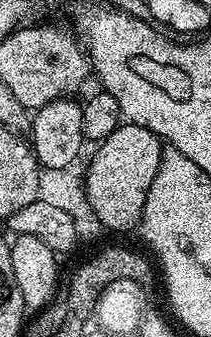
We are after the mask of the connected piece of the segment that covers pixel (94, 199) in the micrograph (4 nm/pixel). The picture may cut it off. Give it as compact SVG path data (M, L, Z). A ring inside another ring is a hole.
M122 124L110 136L106 136L95 147L96 155L86 162L83 171L85 196L94 216L105 231L132 230L140 225L142 208L146 204L146 192L154 182L154 172L158 170L160 157L165 147L162 139L150 128Z

